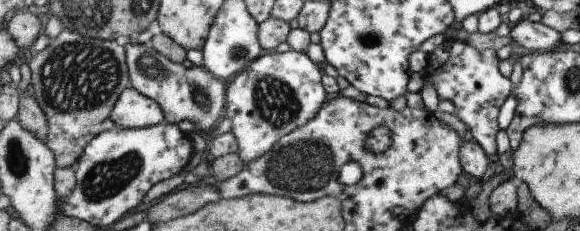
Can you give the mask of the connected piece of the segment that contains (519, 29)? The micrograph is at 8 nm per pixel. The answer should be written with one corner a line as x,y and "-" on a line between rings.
523,17
509,29
511,41
530,52
545,52
552,48
562,48
559,33
540,22
530,22

